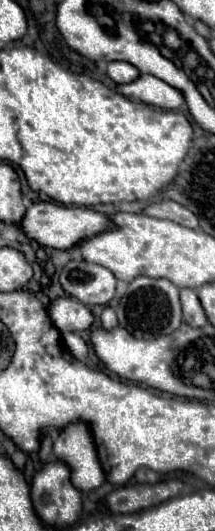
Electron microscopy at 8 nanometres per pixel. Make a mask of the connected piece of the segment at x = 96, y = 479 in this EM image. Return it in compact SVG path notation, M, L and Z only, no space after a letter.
M79 420L61 428L57 440L53 442L53 454L73 470L73 486L79 490L87 492L103 484L105 474L87 422Z

